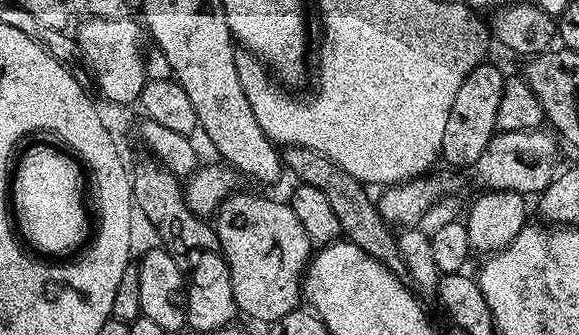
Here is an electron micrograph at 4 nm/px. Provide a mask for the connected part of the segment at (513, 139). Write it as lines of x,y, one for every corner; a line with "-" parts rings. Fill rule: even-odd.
547,129
495,133
474,163
476,185
488,191
512,191
524,197
538,196
551,184
560,166
558,142
560,140

